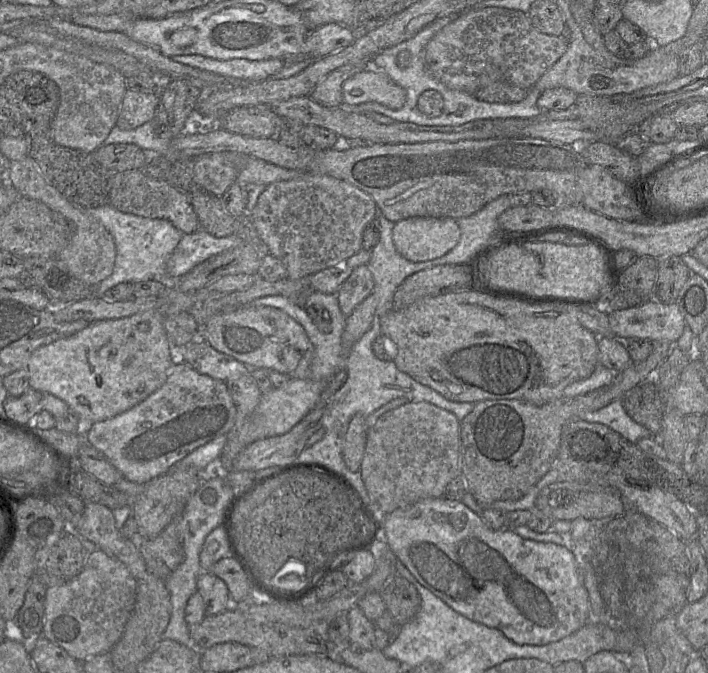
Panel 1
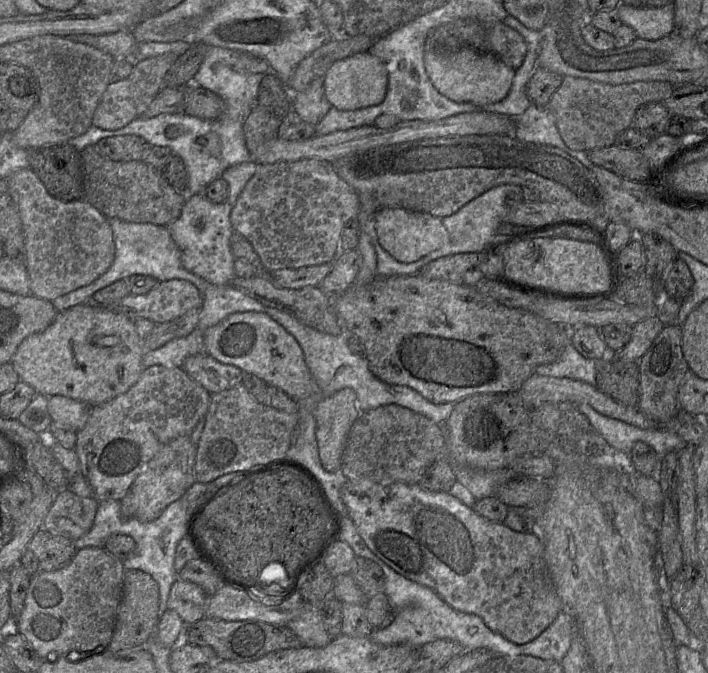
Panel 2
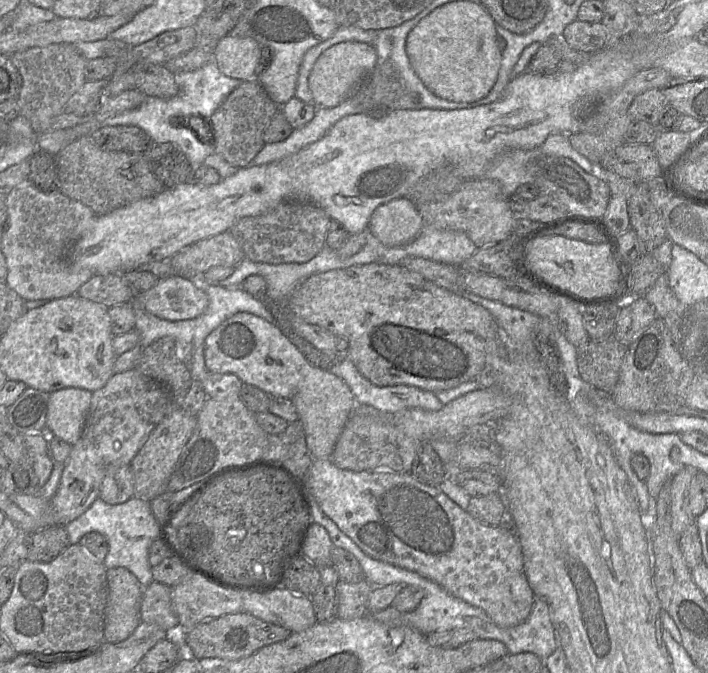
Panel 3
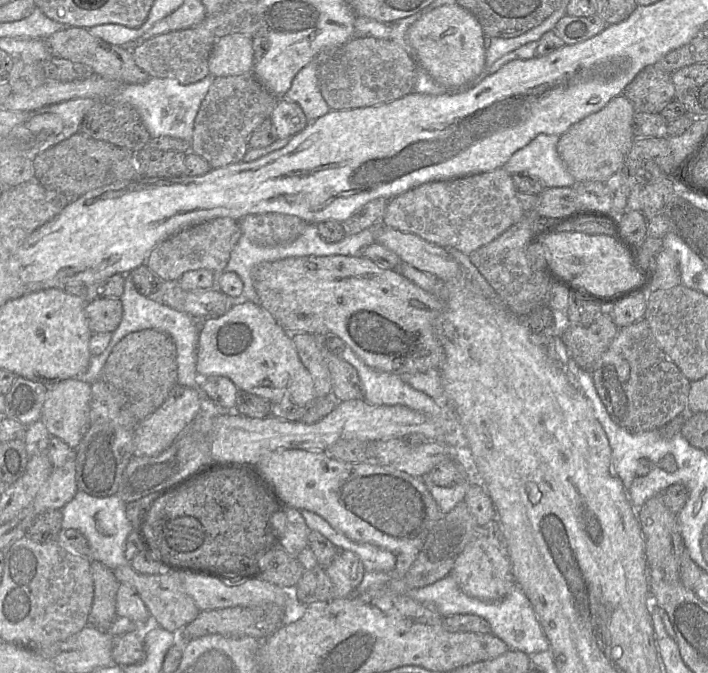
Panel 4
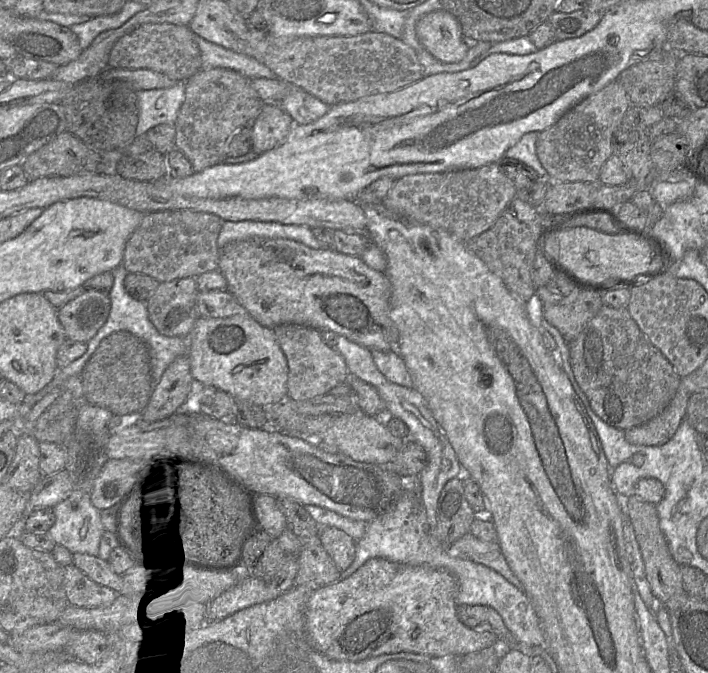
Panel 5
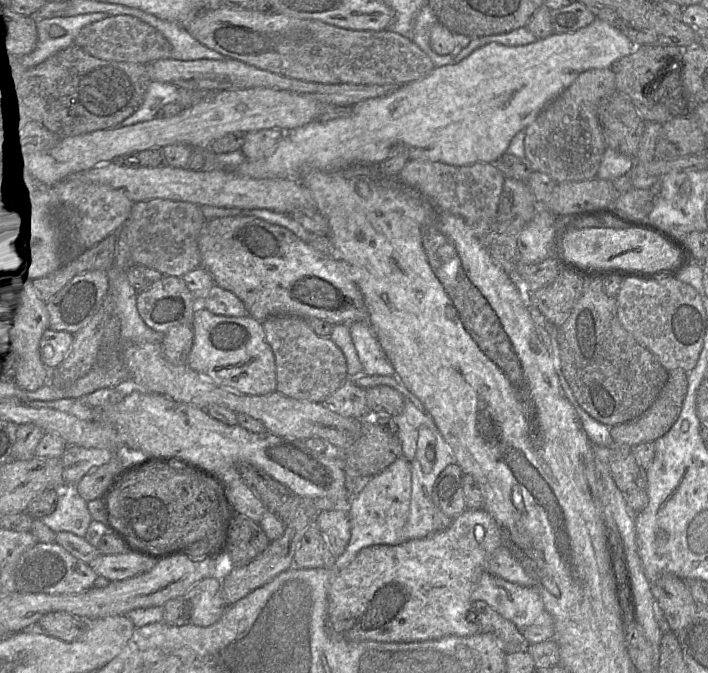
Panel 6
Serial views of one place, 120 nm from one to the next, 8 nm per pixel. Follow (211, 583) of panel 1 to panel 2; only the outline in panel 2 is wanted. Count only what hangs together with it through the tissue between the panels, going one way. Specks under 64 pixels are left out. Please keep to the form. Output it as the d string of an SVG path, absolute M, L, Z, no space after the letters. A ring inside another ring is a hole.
M177 579L171 587L167 607L177 612L186 625L192 625L205 617L207 596L200 586Z

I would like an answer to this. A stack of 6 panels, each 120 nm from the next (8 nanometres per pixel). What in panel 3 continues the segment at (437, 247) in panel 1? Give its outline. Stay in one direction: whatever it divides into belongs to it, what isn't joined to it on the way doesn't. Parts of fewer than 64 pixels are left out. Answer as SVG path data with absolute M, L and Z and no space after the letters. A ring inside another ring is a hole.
M398 198L379 206L370 218L369 230L386 247L403 246L424 228L416 205L409 198Z

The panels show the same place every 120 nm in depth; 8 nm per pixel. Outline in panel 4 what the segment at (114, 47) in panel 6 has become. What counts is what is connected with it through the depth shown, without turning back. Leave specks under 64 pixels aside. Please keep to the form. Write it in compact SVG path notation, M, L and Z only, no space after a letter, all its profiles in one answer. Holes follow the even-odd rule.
M191 27L156 35L133 48L132 53L136 64L149 78L176 79L188 85L209 75L209 56L214 43Z

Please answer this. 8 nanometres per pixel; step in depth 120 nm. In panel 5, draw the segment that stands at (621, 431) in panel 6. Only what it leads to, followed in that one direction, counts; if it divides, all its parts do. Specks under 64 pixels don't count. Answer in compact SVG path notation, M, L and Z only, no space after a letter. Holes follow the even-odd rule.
M679 386L669 405L660 414L625 431L626 440L637 446L659 446L667 443L686 418L690 396L690 393Z

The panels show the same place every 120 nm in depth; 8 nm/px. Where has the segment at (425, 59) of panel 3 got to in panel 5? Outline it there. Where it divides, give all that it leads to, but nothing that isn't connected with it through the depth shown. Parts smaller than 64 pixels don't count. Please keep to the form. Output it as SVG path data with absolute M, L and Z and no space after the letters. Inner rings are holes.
M444 9L423 16L416 25L416 34L426 50L444 63L460 62L469 50L460 23Z

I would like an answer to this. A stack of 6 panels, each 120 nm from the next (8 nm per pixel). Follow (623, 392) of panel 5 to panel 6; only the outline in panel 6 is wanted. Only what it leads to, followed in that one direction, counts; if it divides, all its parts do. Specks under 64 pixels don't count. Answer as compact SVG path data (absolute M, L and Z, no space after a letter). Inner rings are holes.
M599 278L584 279L581 296L569 317L558 327L557 342L562 372L575 400L592 418L609 427L640 416L653 404L667 382L668 370L623 328L617 316L616 299L606 295L603 280Z

